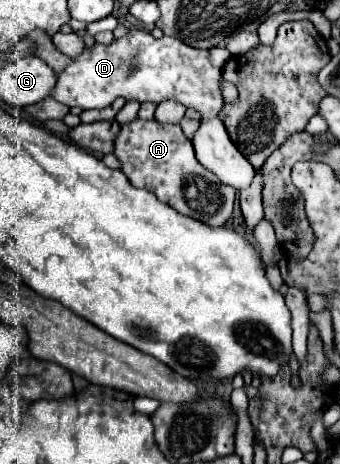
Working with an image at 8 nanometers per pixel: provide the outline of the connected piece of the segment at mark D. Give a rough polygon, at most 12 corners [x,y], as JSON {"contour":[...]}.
{"contour":[[145,30],[85,48],[51,96],[105,108],[175,100],[215,118],[209,50]]}

